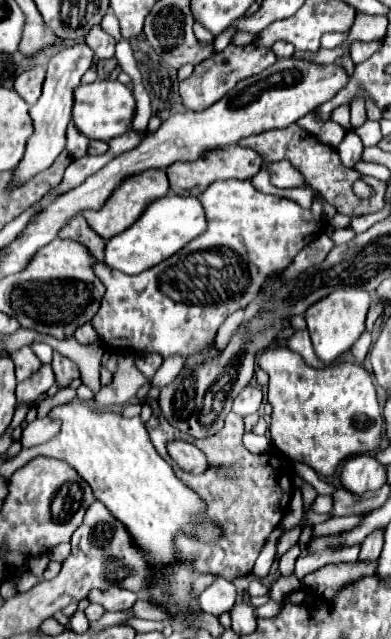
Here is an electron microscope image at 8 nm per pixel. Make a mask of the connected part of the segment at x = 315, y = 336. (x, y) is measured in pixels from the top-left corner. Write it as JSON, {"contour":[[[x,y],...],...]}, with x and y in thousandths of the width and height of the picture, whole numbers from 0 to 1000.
{"contour":[[[862,454],[831,463],[826,469],[806,473],[795,482],[785,482],[780,504],[816,563],[826,563],[831,570],[847,570],[867,554],[898,548],[903,535],[934,516],[934,495],[939,495],[944,476],[949,476],[949,463],[928,454]]]}

